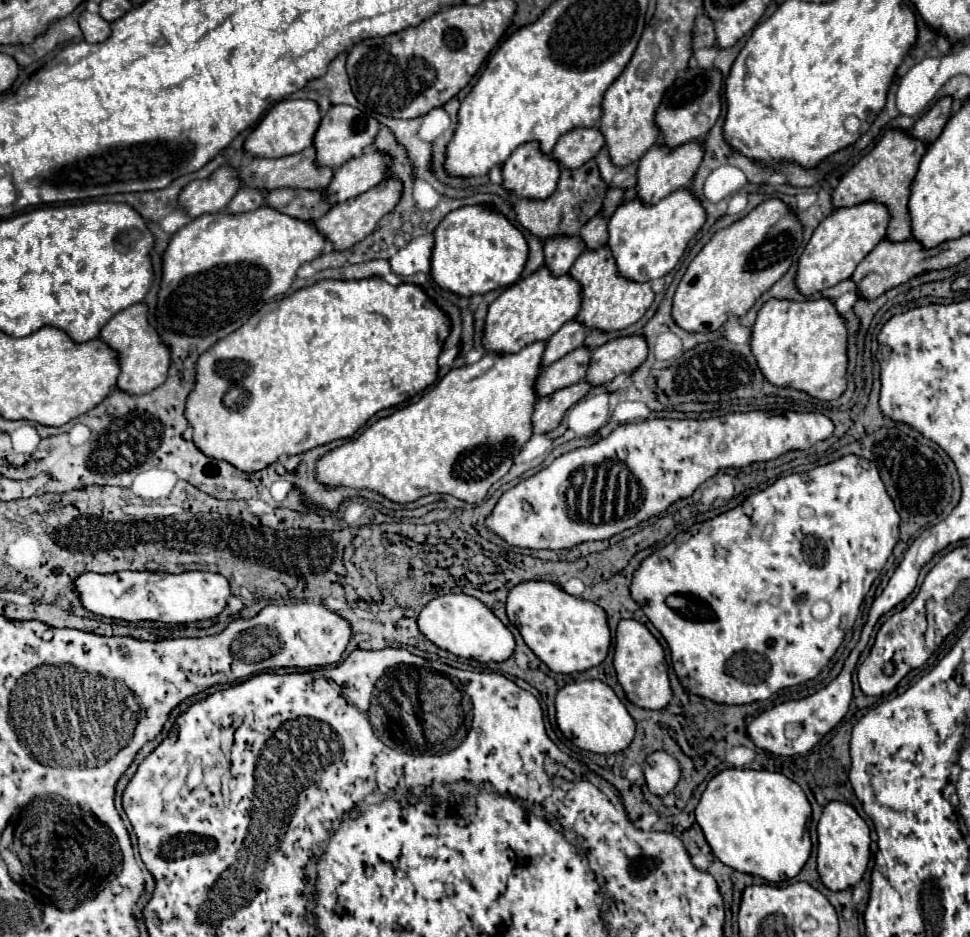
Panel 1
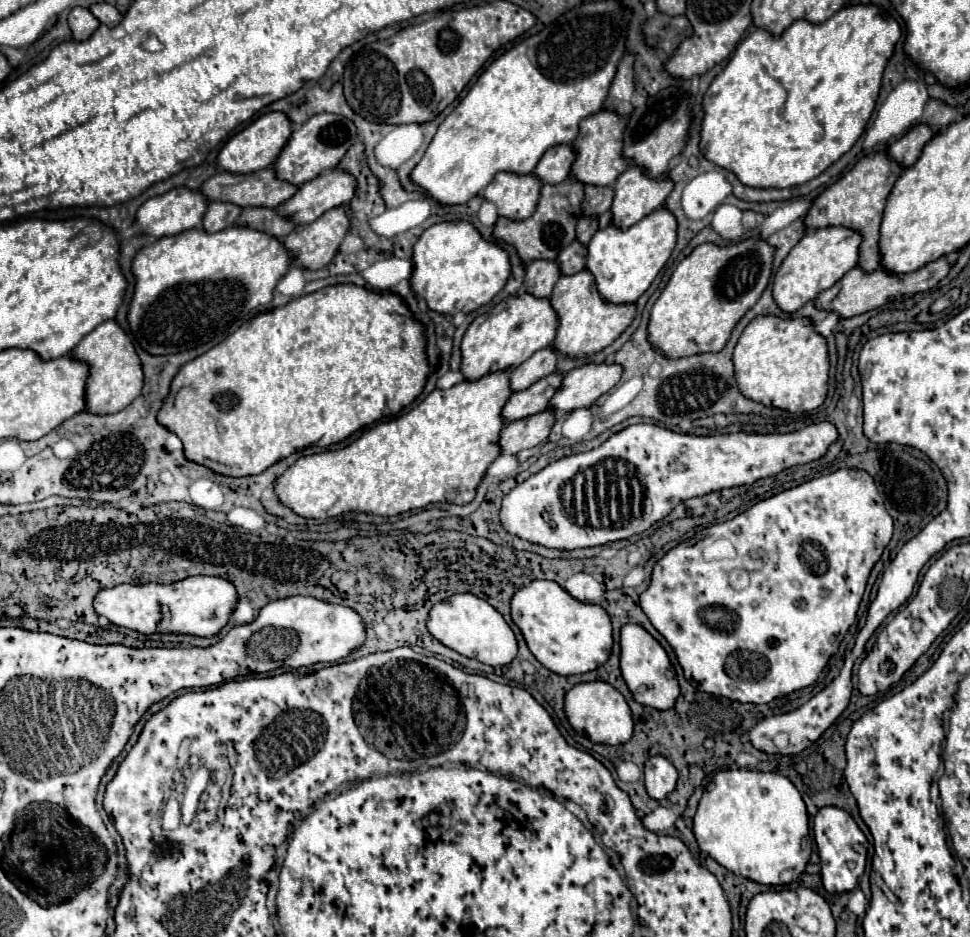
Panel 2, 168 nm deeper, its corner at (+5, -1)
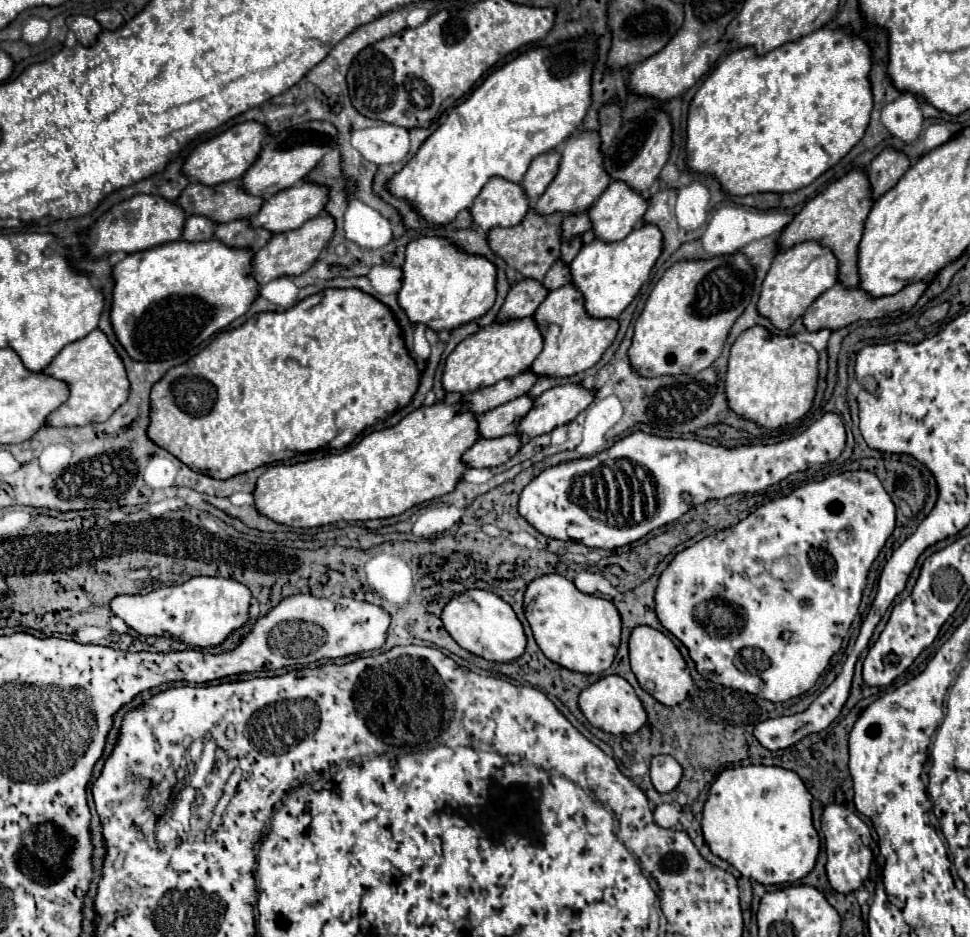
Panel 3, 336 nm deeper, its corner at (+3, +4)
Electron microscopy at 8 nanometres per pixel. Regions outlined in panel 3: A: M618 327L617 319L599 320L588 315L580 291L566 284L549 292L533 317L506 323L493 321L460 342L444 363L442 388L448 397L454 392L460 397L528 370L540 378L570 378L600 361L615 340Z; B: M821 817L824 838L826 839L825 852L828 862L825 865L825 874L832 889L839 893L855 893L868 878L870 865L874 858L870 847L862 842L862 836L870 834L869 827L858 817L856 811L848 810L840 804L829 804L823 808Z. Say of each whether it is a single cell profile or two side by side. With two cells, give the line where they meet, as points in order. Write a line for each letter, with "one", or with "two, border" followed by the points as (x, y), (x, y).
A: two, border (533, 317), (533, 322), (541, 334), (542, 347), (531, 362), (529, 369)
B: one

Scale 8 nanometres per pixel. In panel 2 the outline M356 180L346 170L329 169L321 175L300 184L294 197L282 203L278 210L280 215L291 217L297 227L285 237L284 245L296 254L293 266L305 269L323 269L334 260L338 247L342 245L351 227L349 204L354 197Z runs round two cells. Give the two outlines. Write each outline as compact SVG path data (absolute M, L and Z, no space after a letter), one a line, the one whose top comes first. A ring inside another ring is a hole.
M329 169L300 184L294 197L282 203L280 215L291 217L297 225L312 223L334 207L349 206L356 190L356 180L346 170Z
M347 206L334 207L330 211L326 211L320 215L318 219L312 223L297 225L287 237L285 237L284 245L296 254L293 266L303 266L305 269L318 270L323 269L334 260L334 256L338 253L338 247L342 245L344 237L347 236L351 227L349 208Z

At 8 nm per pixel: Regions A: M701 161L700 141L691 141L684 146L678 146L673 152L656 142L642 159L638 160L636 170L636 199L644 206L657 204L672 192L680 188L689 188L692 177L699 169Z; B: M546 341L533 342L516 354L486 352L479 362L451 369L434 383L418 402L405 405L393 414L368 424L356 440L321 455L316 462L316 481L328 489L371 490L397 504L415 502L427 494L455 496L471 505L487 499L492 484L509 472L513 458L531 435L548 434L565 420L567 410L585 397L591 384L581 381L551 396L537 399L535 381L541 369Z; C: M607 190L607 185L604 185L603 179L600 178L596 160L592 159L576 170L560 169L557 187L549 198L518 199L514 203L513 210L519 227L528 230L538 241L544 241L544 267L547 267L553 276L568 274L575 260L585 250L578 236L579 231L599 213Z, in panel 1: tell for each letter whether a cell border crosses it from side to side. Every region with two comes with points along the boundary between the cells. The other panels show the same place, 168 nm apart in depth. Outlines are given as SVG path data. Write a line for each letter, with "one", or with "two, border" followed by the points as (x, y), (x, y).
A: one
B: two, border (538, 399), (530, 416), (532, 434)
C: two, border (577, 235), (559, 236), (556, 239), (544, 241)

